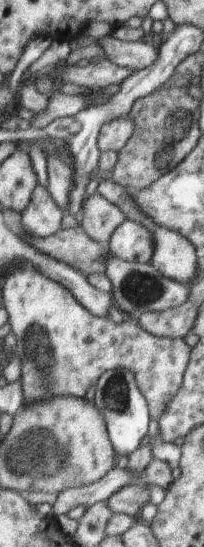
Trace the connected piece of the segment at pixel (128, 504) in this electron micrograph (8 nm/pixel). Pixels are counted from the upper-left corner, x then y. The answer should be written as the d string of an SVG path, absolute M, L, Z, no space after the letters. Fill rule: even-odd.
M144 481L128 484L114 492L105 502L114 514L136 517L137 509L149 503L147 484Z

